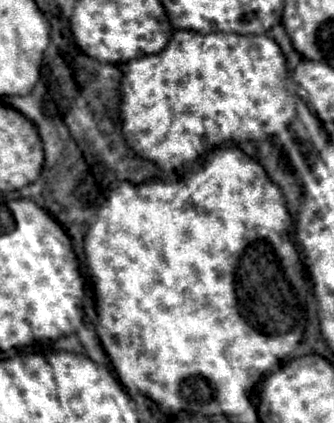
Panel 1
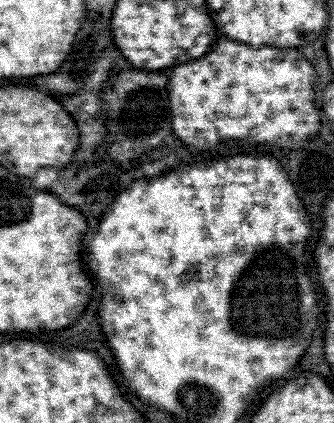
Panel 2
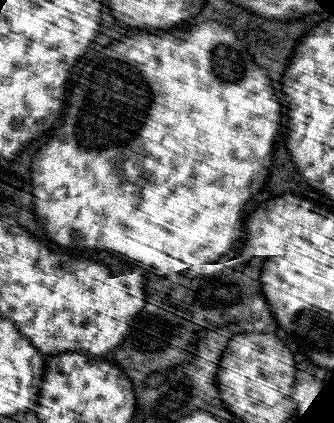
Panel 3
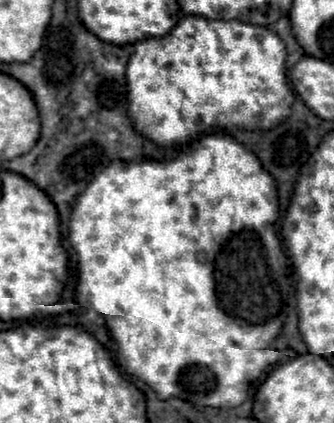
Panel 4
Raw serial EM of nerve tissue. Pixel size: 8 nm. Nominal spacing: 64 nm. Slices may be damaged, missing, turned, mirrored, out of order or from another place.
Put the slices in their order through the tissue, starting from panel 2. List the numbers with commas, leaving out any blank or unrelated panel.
2, 3, 4, 1

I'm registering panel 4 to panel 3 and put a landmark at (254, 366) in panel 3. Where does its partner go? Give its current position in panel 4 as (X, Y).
(8, 122)

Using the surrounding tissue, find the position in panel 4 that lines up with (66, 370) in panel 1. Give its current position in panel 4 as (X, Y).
(65, 349)

